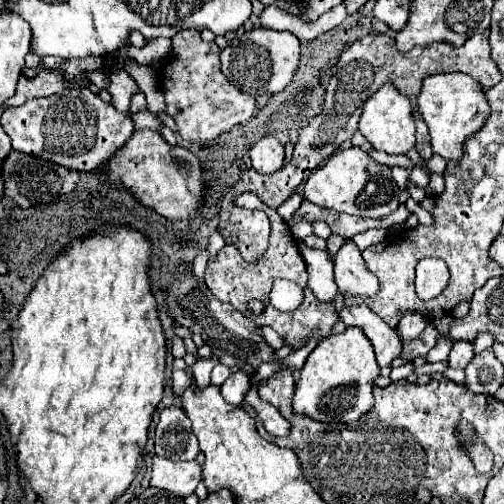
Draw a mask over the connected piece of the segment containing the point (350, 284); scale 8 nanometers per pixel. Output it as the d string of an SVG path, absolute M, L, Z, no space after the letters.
M348 240L334 256L334 280L342 294L374 296L378 292L378 280L370 276L358 246Z

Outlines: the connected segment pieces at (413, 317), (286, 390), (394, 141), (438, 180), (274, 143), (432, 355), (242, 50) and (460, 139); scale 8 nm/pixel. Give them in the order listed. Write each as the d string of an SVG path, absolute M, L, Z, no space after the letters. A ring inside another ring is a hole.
M404 312L398 322L398 334L404 340L416 338L424 328L426 328L426 320L422 316L418 316L416 312Z
M292 370L278 372L272 380L264 382L258 388L258 394L262 400L276 406L278 412L286 418L286 402L292 402L294 396L294 372Z
M384 84L370 100L366 100L360 118L360 132L374 150L382 150L386 154L408 154L416 144L410 100L402 96L392 84Z
M433 173L433 176L430 177L430 182L426 187L426 194L427 196L431 195L438 195L444 191L445 183L444 177L441 176L442 174Z
M266 136L250 148L250 160L260 174L278 172L284 166L284 146L278 138Z
M440 340L440 342L426 354L426 362L430 362L430 364L434 364L434 362L446 362L450 348L452 348L452 344L448 344L446 340Z
M254 26L250 32L244 32L240 38L236 38L234 42L230 42L222 52L220 52L220 60L222 60L222 74L234 82L242 92L250 94L250 96L260 96L260 94L276 94L280 90L284 90L298 64L300 64L300 44L298 44L298 38L292 34L292 32L278 32L278 30L268 30L268 28L262 28L262 26ZM288 64L292 64L292 76L276 76L278 72L282 74L288 74Z
M436 74L426 76L422 80L422 90L418 94L418 112L422 114L430 138L434 154L442 156L444 160L460 160L464 152L464 142L468 136L478 132L486 118L490 116L490 106L478 82L466 74Z

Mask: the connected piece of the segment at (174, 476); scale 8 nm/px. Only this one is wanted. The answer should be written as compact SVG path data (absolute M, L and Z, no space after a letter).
M154 456L150 486L160 488L160 490L168 490L174 496L184 498L196 490L200 480L202 480L202 468L196 460L170 462L166 458Z

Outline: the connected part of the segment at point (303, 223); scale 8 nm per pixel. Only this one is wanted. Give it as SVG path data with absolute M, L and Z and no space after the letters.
M296 220L292 226L292 234L298 238L298 240L304 240L308 234L312 234L312 226L310 226L310 222L308 220Z

